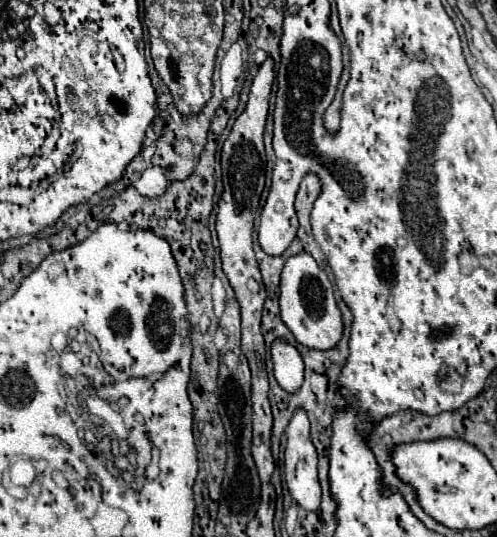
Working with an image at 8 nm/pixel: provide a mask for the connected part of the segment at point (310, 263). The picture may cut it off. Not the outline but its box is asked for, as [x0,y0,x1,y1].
[279,253,343,349]

